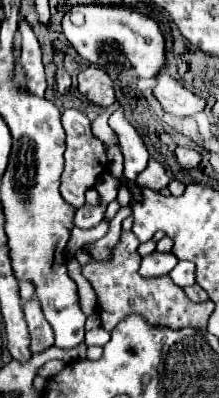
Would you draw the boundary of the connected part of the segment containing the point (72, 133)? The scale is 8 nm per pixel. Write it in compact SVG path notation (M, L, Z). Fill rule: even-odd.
M65 110L63 116L61 116L61 122L63 122L63 130L67 134L67 150L64 153L65 163L60 178L59 191L65 202L69 202L73 206L83 206L85 203L85 190L95 186L95 182L103 174L103 170L109 168L107 150L105 150L105 144L99 138L95 138L95 134L91 132L91 120L83 112Z

